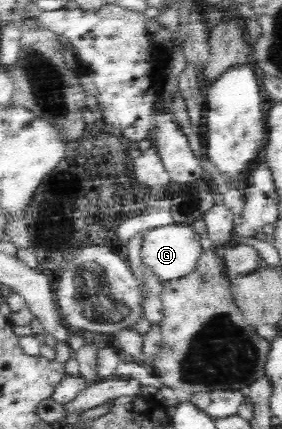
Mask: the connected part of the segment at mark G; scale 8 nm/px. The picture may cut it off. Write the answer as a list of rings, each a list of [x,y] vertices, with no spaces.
[[[171,223],[169,226],[150,229],[145,233],[141,248],[141,262],[143,267],[147,266],[157,276],[157,280],[163,282],[178,280],[195,270],[197,259],[203,251],[199,234],[191,226]]]

